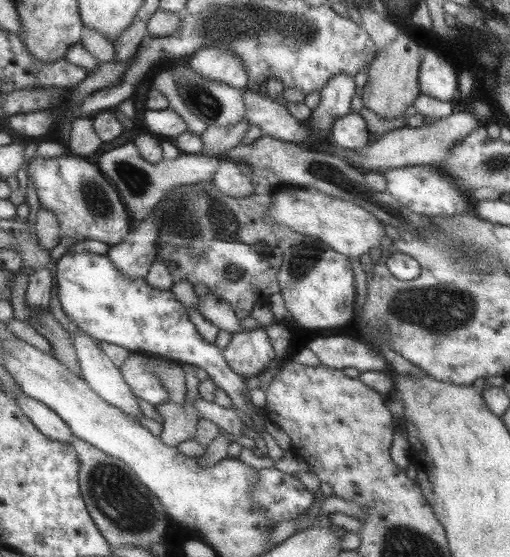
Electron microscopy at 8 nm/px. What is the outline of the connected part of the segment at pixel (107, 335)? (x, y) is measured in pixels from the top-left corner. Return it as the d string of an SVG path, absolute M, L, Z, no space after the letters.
M80 250L77 252L64 253L56 263L55 285L57 287L57 298L61 310L66 317L74 323L77 328L87 333L92 338L105 343L126 349L127 352L137 352L153 354L163 357L168 361L183 364L191 363L206 371L214 386L220 387L231 400L233 409L239 409L250 419L253 419L253 405L249 398L243 397L241 388L245 384L243 376L236 374L225 362L222 349L205 341L195 325L187 317L187 311L179 301L173 296L171 290L160 290L147 285L142 277L125 278L111 260L105 254L95 254L89 251Z

